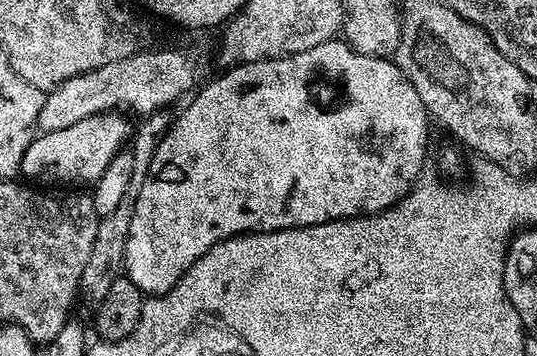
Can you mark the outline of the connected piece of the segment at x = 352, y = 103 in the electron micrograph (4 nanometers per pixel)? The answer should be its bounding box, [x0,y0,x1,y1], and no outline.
[122,39,430,295]

